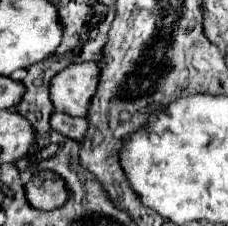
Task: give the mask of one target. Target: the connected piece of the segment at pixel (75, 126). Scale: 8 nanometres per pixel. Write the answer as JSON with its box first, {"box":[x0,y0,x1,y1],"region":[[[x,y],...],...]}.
{"box":[51,112,89,140],"region":[[[61,112],[51,114],[53,130],[57,130],[63,136],[69,136],[73,140],[79,140],[87,134],[87,124],[89,124],[87,118],[73,118],[73,116],[67,116],[67,114],[61,114]]]}

